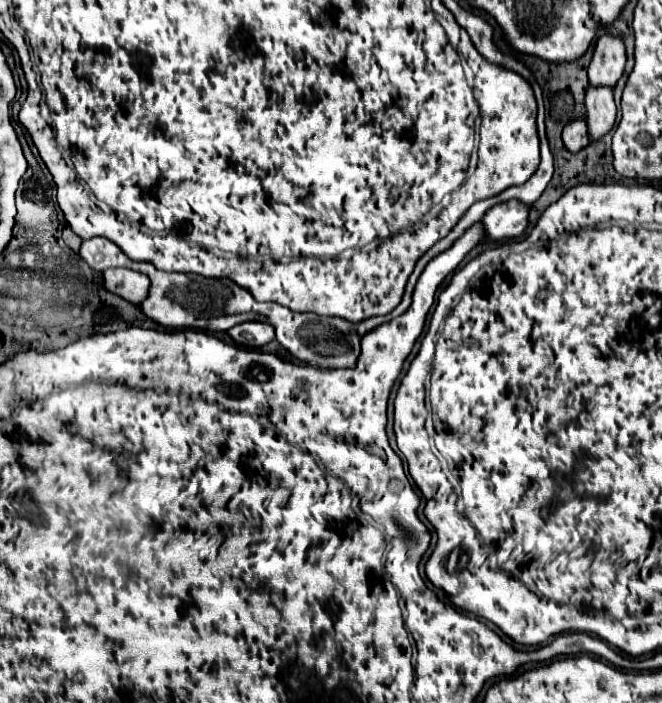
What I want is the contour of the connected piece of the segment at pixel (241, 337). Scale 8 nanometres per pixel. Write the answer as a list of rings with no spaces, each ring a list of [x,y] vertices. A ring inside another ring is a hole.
[[[239,323],[235,327],[231,327],[227,331],[227,335],[237,343],[237,345],[245,345],[245,347],[253,347],[259,349],[263,345],[267,345],[269,341],[275,339],[275,331],[271,325],[267,323]]]

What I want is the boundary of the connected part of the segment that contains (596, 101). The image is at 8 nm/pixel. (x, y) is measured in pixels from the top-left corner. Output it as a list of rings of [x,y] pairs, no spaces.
[[[589,87],[585,97],[585,121],[589,129],[589,139],[599,141],[605,137],[617,119],[617,109],[613,101],[613,89],[611,87]]]

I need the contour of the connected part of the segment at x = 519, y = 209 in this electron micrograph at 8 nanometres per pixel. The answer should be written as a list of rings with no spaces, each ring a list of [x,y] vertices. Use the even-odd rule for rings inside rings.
[[[507,201],[495,205],[485,213],[481,225],[485,229],[485,239],[501,241],[509,237],[519,237],[527,227],[529,205],[521,205],[519,201]]]

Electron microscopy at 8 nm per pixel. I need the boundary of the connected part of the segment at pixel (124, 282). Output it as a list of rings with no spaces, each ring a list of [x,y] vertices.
[[[105,269],[103,271],[103,287],[119,297],[123,297],[125,301],[139,305],[139,301],[143,301],[147,297],[147,289],[149,289],[149,277],[131,269]]]

